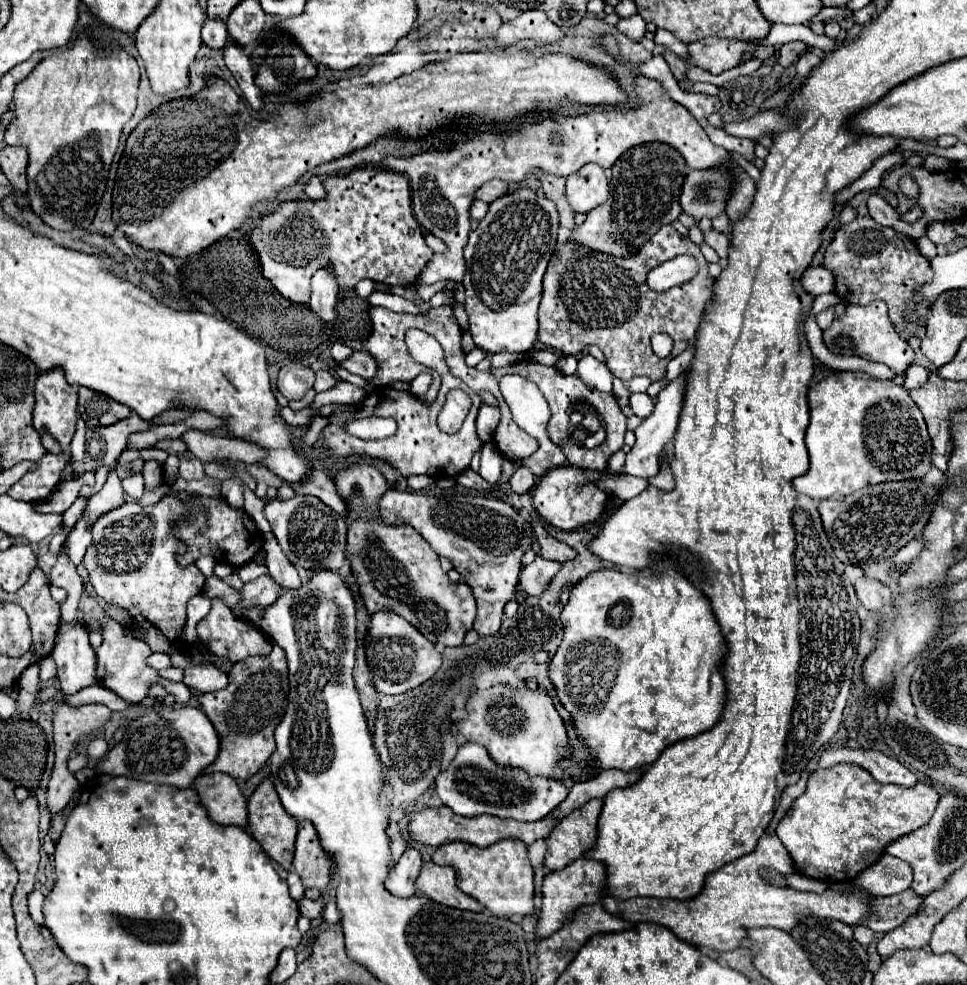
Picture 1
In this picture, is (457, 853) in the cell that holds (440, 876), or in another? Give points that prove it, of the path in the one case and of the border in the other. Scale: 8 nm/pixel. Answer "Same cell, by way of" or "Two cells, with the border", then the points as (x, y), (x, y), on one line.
Two cells, with the border (432, 861), (438, 865), (453, 867), (456, 870), (458, 887), (464, 893), (479, 901), (487, 909), (487, 912)

